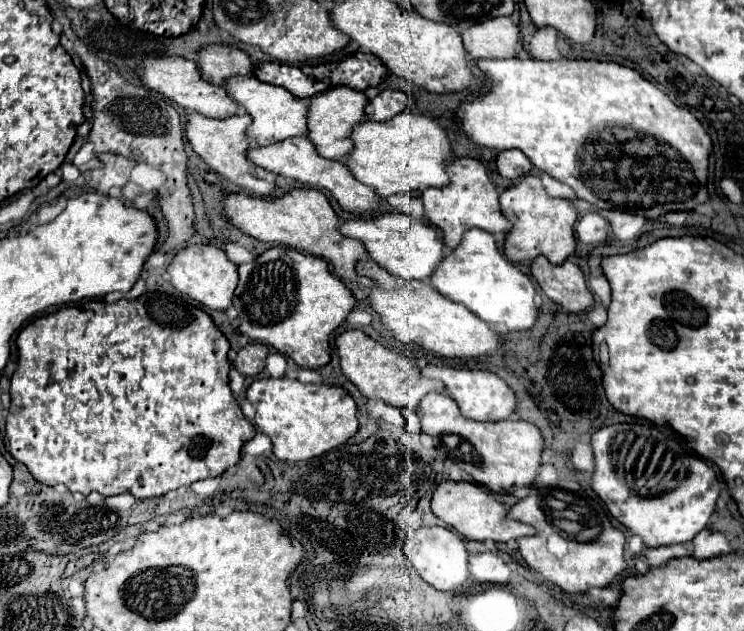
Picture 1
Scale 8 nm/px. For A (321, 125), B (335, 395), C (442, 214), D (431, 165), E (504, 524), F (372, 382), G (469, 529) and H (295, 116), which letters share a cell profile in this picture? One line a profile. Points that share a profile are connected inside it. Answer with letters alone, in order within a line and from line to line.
A
B
C
D
E G
F
H

